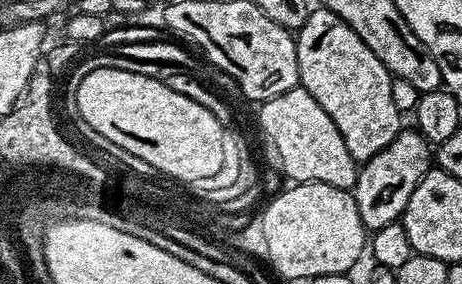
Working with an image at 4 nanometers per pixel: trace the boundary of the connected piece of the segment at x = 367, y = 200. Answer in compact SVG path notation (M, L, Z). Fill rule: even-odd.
M403 129L376 157L361 164L352 188L354 204L367 232L382 231L401 220L416 185L432 170L432 144L416 129Z

